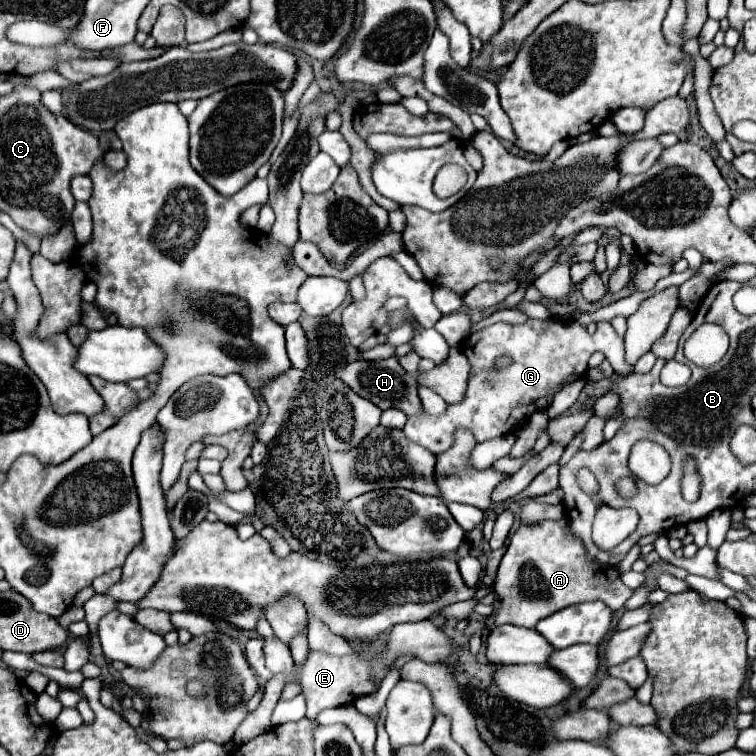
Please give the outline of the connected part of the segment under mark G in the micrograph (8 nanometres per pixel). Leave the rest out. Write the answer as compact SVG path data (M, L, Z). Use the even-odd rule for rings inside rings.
M528 319L524 325L496 323L472 333L464 341L462 349L472 365L466 399L460 405L450 405L442 417L434 417L426 411L420 413L420 417L408 417L402 429L410 441L426 447L434 455L440 455L454 445L454 433L458 429L468 429L478 443L510 433L534 411L546 409L560 391L558 387L570 383L574 369L576 379L580 379L586 373L588 359L594 351L602 351L618 375L632 373L632 367L628 367L622 357L622 339L606 321L598 323L598 331L594 335L590 335L576 321ZM500 355L510 355L514 359L508 367L508 383L502 383L502 369L494 369L494 359Z

